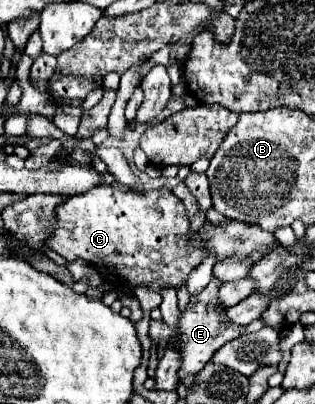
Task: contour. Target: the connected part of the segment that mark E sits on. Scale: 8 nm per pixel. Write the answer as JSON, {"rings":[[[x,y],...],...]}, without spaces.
{"rings":[[[212,280],[198,296],[190,296],[190,304],[188,304],[186,312],[182,312],[182,316],[180,316],[180,330],[176,332],[176,338],[172,338],[172,330],[164,322],[154,322],[154,320],[150,322],[150,336],[156,344],[172,342],[172,340],[180,342],[180,350],[182,350],[180,380],[186,374],[198,374],[222,344],[238,338],[244,332],[244,328],[240,328],[240,326],[222,326],[224,310],[214,310],[214,298],[218,298],[218,290],[220,290],[220,284]]]}

